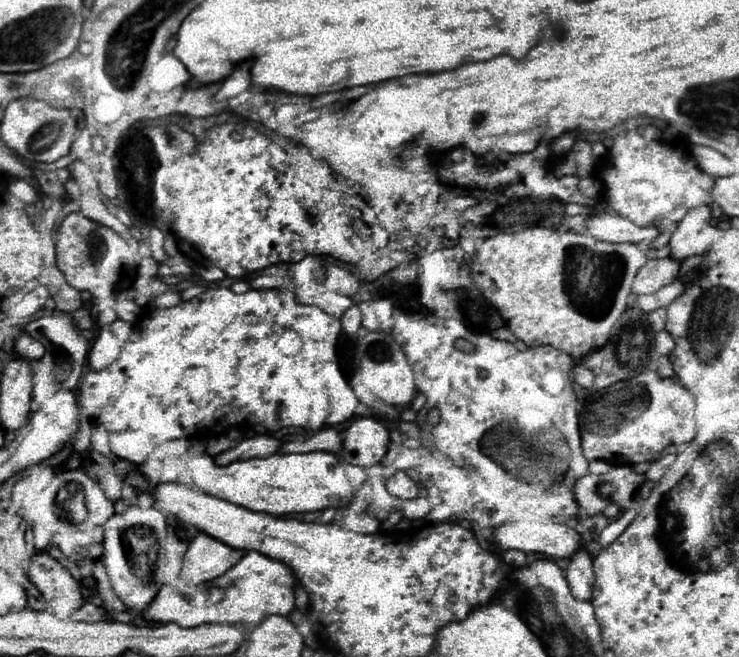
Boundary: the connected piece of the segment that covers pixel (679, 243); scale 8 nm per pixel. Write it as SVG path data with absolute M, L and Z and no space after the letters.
M700 205L686 213L686 217L678 223L678 227L672 233L670 239L670 257L676 261L682 261L692 255L702 255L708 251L720 237L722 229L712 225L712 213L710 207Z

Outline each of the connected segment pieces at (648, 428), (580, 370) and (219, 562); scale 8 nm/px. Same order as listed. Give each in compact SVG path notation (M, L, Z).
M650 369L594 391L584 399L584 411L580 415L584 457L604 459L612 465L650 461L668 445L688 443L696 437L694 409L696 399L688 389L684 389L684 385Z
M576 363L576 365L574 365L574 369L572 369L572 377L574 377L574 381L578 381L582 387L590 387L592 381L594 381L592 371L588 371L582 363Z
M198 533L184 555L182 577L194 585L212 581L228 571L242 555L244 551L232 549L222 541L208 537L208 533Z

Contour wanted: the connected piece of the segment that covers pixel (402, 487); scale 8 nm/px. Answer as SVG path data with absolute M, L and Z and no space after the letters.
M404 471L394 473L392 477L386 479L386 487L392 495L400 497L400 499L414 499L420 495L420 487L416 481L412 481Z

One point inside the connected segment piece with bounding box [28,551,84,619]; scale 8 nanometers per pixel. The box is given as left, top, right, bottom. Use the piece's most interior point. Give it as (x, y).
(60, 589)

